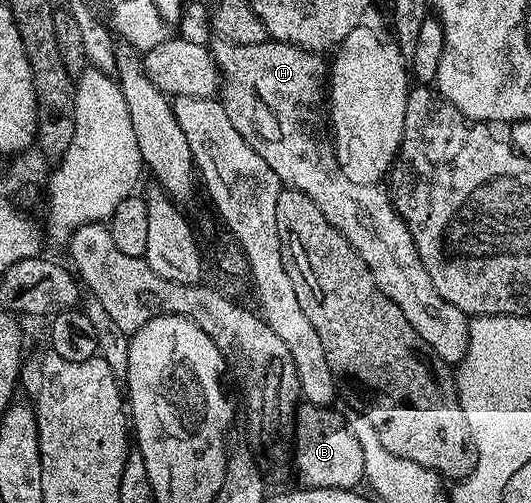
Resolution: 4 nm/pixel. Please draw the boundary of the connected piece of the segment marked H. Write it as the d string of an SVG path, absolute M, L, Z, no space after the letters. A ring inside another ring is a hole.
M220 37L214 40L211 50L222 81L219 98L225 104L227 117L231 117L231 125L253 144L255 153L271 165L286 188L307 193L319 205L319 213L347 237L367 269L371 269L375 285L403 309L403 317L411 321L411 329L423 337L433 354L450 365L460 364L467 353L470 316L455 309L435 289L435 281L431 281L431 273L427 273L415 249L411 229L398 217L388 190L352 183L338 166L327 130L327 67L321 64L322 56L304 51L296 43L237 44Z

